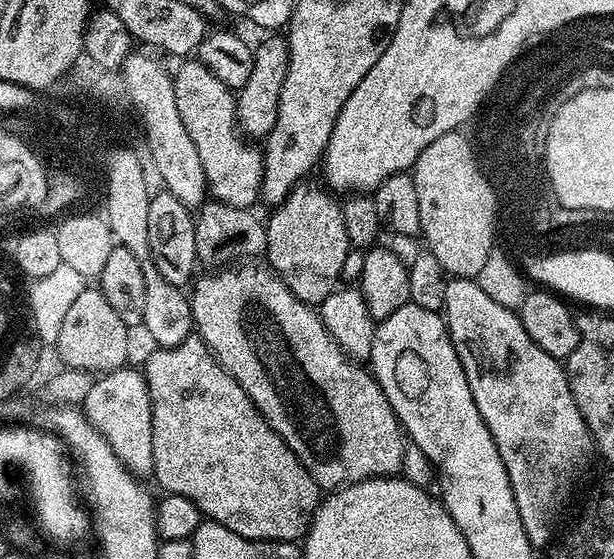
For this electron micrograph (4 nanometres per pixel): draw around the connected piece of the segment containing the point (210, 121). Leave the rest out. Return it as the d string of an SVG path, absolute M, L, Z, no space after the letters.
M188 59L181 65L184 66L178 71L175 70L172 79L174 99L178 103L178 115L182 115L186 132L190 134L190 139L194 139L194 147L198 147L198 159L202 159L202 171L206 171L209 194L227 205L252 209L260 201L260 188L264 182L264 154L257 146L255 149L252 146L255 144L246 139L240 131L236 120L236 97L233 90L228 89L226 83L215 77L199 59Z

